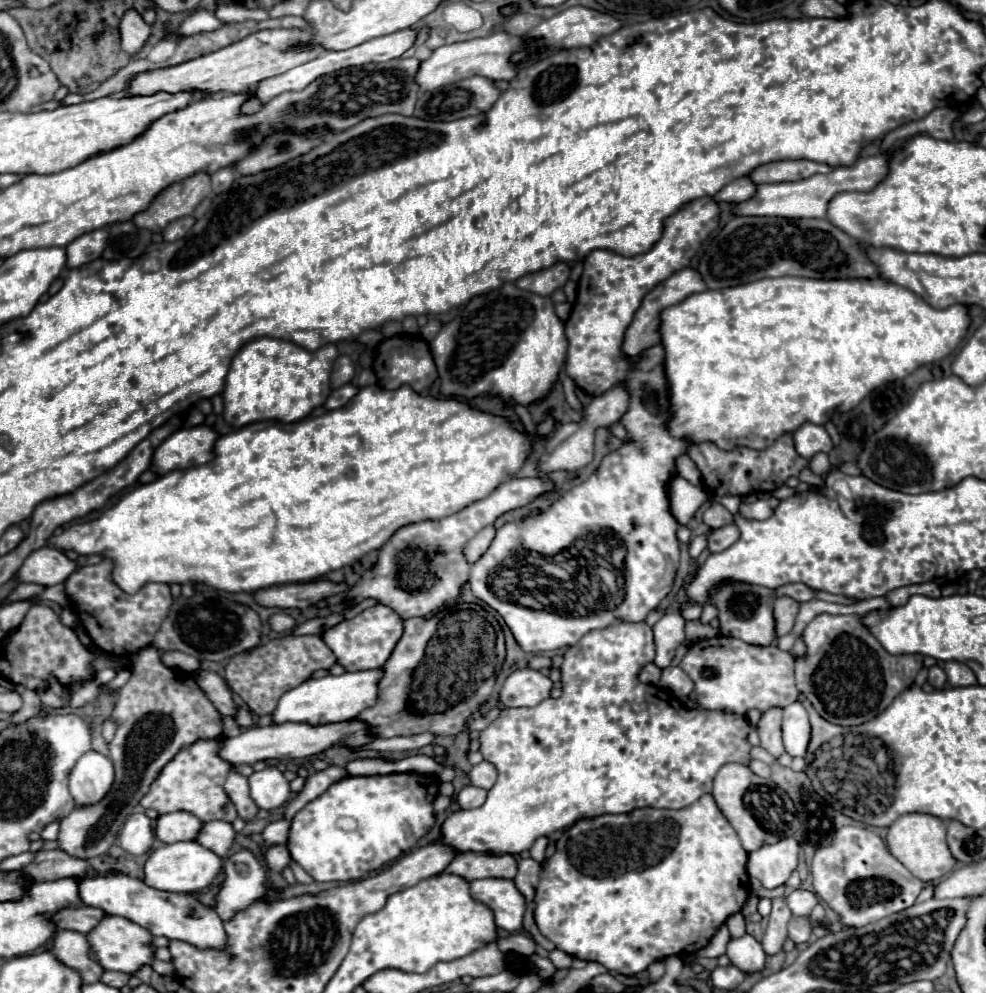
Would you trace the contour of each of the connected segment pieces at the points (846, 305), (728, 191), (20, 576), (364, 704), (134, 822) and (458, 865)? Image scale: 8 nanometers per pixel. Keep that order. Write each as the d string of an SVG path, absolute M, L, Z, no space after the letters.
M782 276L782 278L766 278L756 280L750 284L740 284L734 288L722 288L722 290L706 290L700 294L688 296L684 302L666 308L662 312L662 340L666 358L664 358L664 372L666 380L670 384L670 418L666 422L668 432L674 438L686 440L686 444L702 444L702 442L714 442L722 450L734 450L740 446L764 450L770 444L776 442L782 434L792 434L798 426L804 422L812 424L826 424L834 412L848 412L854 406L860 404L860 400L870 394L874 388L886 382L902 380L910 372L914 372L918 366L940 360L948 356L964 338L968 330L970 318L966 312L966 306L954 304L944 310L936 310L930 304L926 304L922 298L918 298L908 288L902 288L898 284L886 282L886 280L810 280L810 278L796 278L796 276Z
M738 178L730 184L726 184L726 188L722 188L718 194L712 196L712 200L716 202L742 202L748 200L756 190L756 184L750 178Z
M40 548L34 550L20 570L16 572L18 582L32 582L40 586L54 586L58 582L64 582L74 572L74 562L66 558L64 552L56 548Z
M364 670L364 672L346 672L342 676L324 676L324 678L310 678L302 682L298 688L282 694L274 712L272 722L304 722L310 726L318 724L336 724L356 718L362 710L376 704L376 686L382 678L382 670Z
M132 814L118 832L120 846L130 854L144 854L154 840L154 832L146 814Z
M458 854L442 874L456 874L468 882L476 878L506 878L516 876L516 858L506 856L488 856L488 854Z

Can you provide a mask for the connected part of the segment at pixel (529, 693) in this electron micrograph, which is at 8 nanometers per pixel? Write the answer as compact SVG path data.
M514 670L502 684L500 702L510 708L520 706L536 706L538 702L550 696L552 682L542 672L536 670Z

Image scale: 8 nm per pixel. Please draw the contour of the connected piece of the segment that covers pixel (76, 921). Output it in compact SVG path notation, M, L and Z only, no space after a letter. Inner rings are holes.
M80 906L80 908L62 908L50 920L54 922L56 930L76 930L88 934L106 914L98 908Z

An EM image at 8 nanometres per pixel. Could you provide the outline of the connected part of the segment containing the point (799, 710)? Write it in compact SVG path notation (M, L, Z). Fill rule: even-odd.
M794 702L784 708L782 740L790 756L806 754L808 740L810 740L810 722L808 722L808 712L800 702Z

